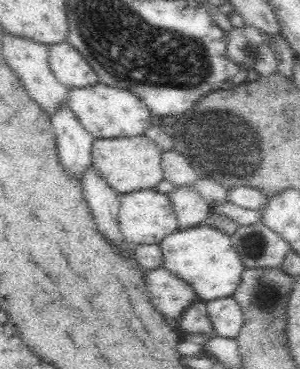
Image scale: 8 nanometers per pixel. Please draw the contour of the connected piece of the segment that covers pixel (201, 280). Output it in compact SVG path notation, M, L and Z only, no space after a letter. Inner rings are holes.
M208 223L173 232L163 238L159 245L162 249L163 268L190 284L202 301L232 297L246 268L232 239Z

